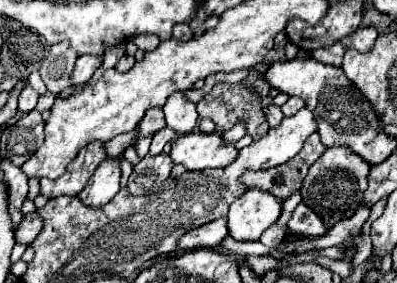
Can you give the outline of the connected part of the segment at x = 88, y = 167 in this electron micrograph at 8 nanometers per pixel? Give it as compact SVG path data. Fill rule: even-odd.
M93 142L89 146L85 146L77 158L67 166L67 172L57 178L57 180L49 180L43 178L41 180L41 194L47 198L57 198L57 196L77 196L89 176L95 172L95 168L107 158L105 154L105 144L103 142Z

